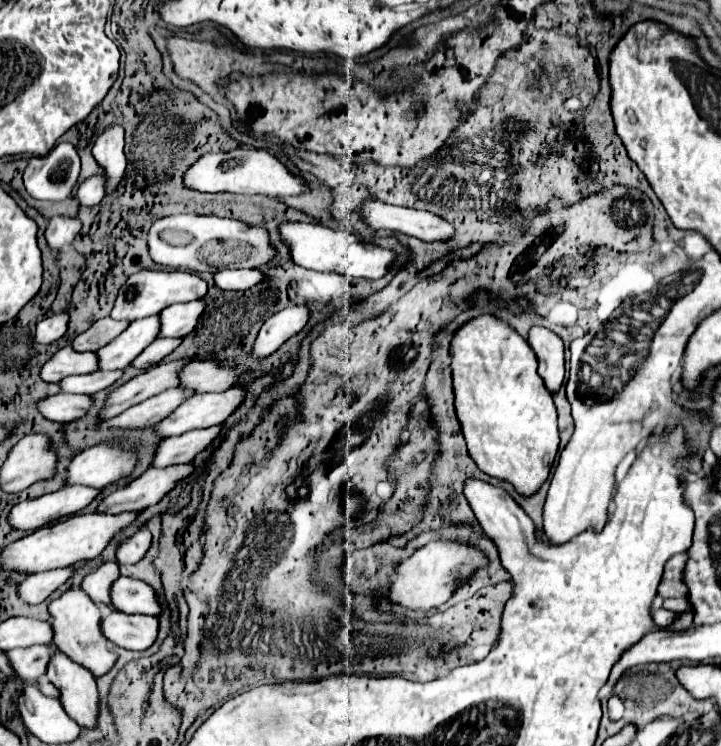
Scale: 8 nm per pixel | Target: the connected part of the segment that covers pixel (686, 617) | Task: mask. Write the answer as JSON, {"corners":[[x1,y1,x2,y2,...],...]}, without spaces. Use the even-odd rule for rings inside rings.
{"corners":[[689,611,682,612,679,614,677,619,674,621,673,624,666,628,659,628,660,629,666,629,666,630,681,630,681,629,687,629,691,626,693,622,693,614]]}

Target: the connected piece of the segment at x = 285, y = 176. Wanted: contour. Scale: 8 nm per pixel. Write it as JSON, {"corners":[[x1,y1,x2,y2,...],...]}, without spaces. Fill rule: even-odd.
{"corners":[[236,148,232,152,210,152,202,154,190,168,186,168,182,184,196,192,236,192,236,194,264,194,270,198,294,196,306,190,304,182,292,176,282,162,278,162,266,150,254,148]]}

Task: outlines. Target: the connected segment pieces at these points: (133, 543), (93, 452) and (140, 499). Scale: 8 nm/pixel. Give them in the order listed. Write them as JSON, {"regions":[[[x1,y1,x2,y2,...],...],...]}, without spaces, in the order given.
{"regions":[[[140,526,134,536,130,536,128,540,120,540,118,550,116,550,116,560,120,564,138,562,146,554,146,550,150,548,150,542,152,542,150,530,146,526]],[[102,444,102,446,94,446,94,448,88,448,84,450,82,454,74,456,72,462,68,464,66,468,66,486,74,486,74,484,80,484,80,486,92,486,92,488,104,488,106,484,126,476,132,472,136,464,136,458,132,452,124,450,124,448,118,448,114,444]],[[190,464,170,466,170,468,148,468,142,476,134,478,130,484,116,488,98,504,96,512,122,514,138,512,152,504,158,504,164,494,168,494,178,480,186,478,192,472]]]}

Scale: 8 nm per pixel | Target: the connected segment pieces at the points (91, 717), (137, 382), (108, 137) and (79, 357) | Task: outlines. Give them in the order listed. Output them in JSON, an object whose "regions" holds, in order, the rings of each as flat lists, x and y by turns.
{"regions":[[[52,642,46,646,52,648,52,658,44,678,58,688,60,702,68,716,72,716,82,728,92,728,98,714,98,690,90,670,74,664,74,660,64,652,58,652,58,646]],[[176,360,176,362,168,362,168,364,158,364,154,368,150,368,148,372,142,372,138,376,134,376,132,380,124,382,122,386,114,388,106,402,102,404,98,418,100,420,108,420,114,418,118,414,122,414,126,408,154,396,160,394,168,388,176,388,178,386,178,368,188,364,190,360]],[[108,126,102,136,92,146,92,154,100,168,104,168,104,190,114,194,124,180,126,172,126,154,124,154,124,128]],[[70,346,60,348,40,370,40,380,60,382,70,374,90,374,96,372,96,354,94,352,74,352]]]}

